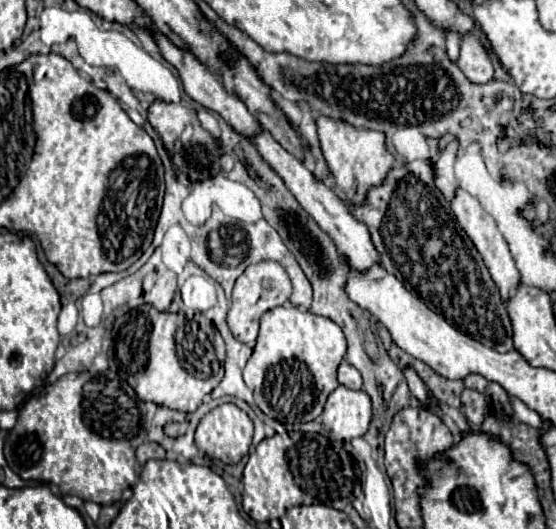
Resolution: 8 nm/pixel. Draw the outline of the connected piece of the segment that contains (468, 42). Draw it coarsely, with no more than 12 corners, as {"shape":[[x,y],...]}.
{"shape":[[472,33],[462,37],[458,67],[478,85],[492,81],[490,55]]}

